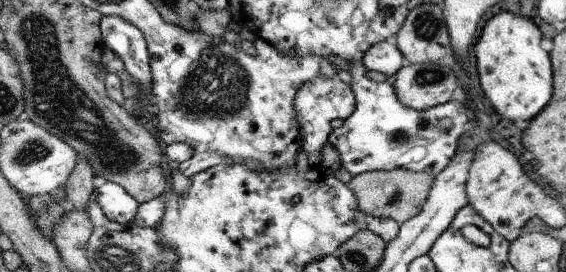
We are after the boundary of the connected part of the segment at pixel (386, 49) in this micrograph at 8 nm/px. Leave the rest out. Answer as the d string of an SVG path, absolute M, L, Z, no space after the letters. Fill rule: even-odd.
M394 37L371 46L361 61L369 72L381 72L385 78L393 76L405 64L404 56L399 52Z

